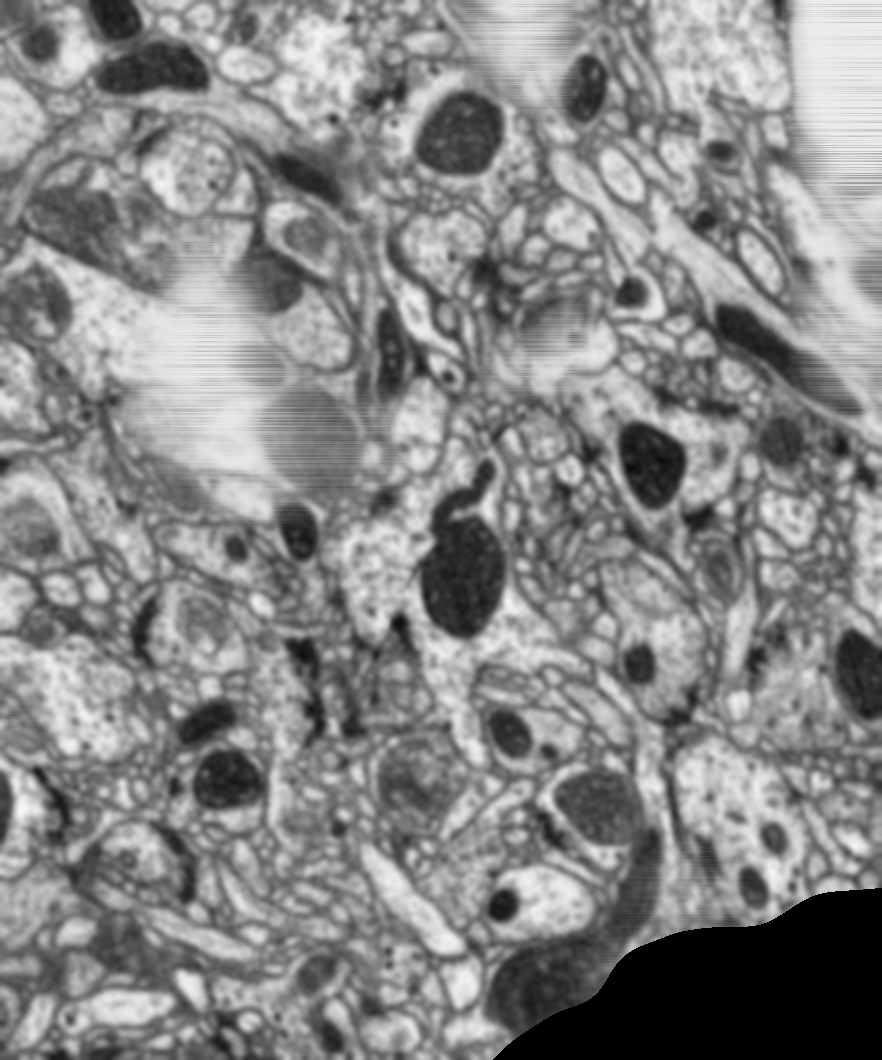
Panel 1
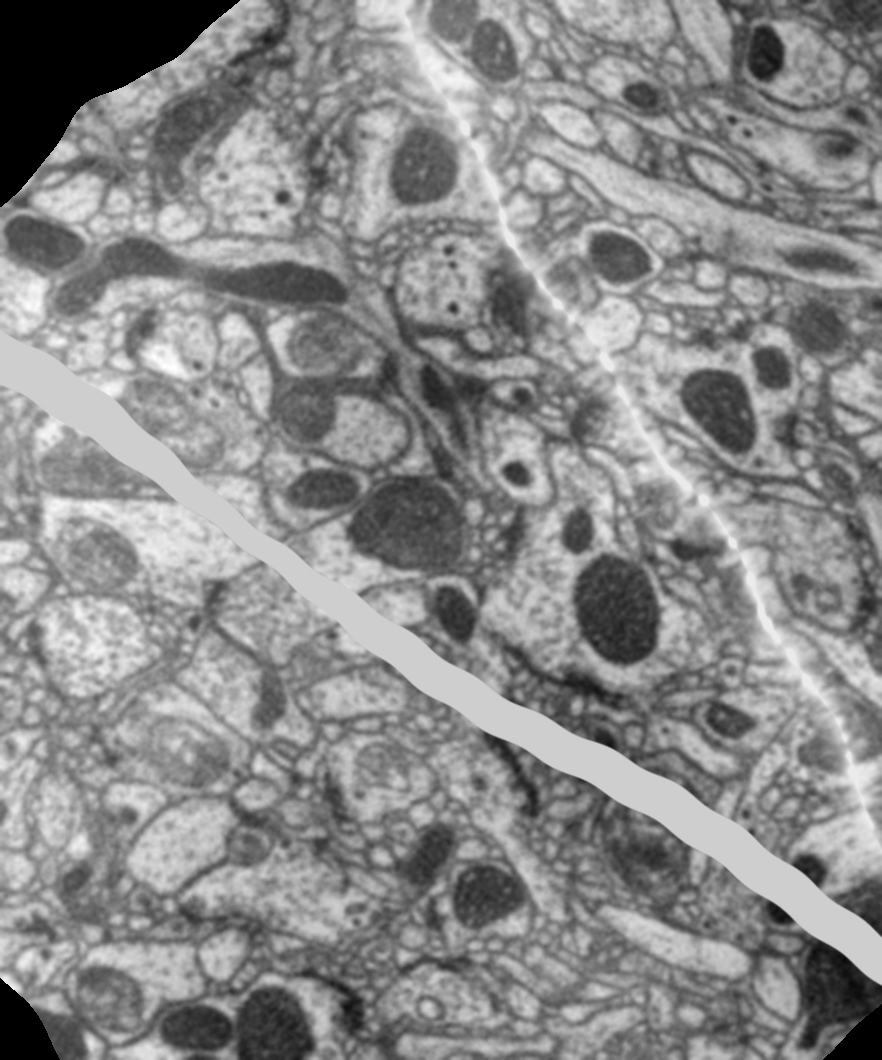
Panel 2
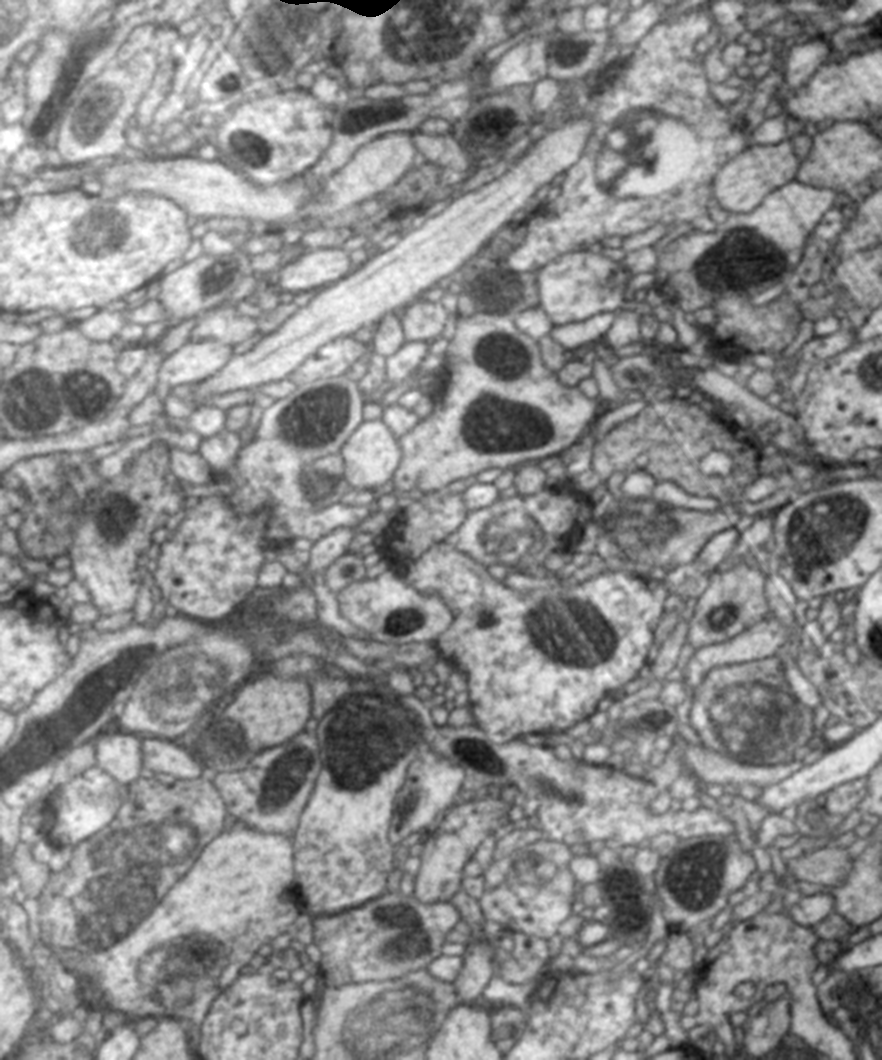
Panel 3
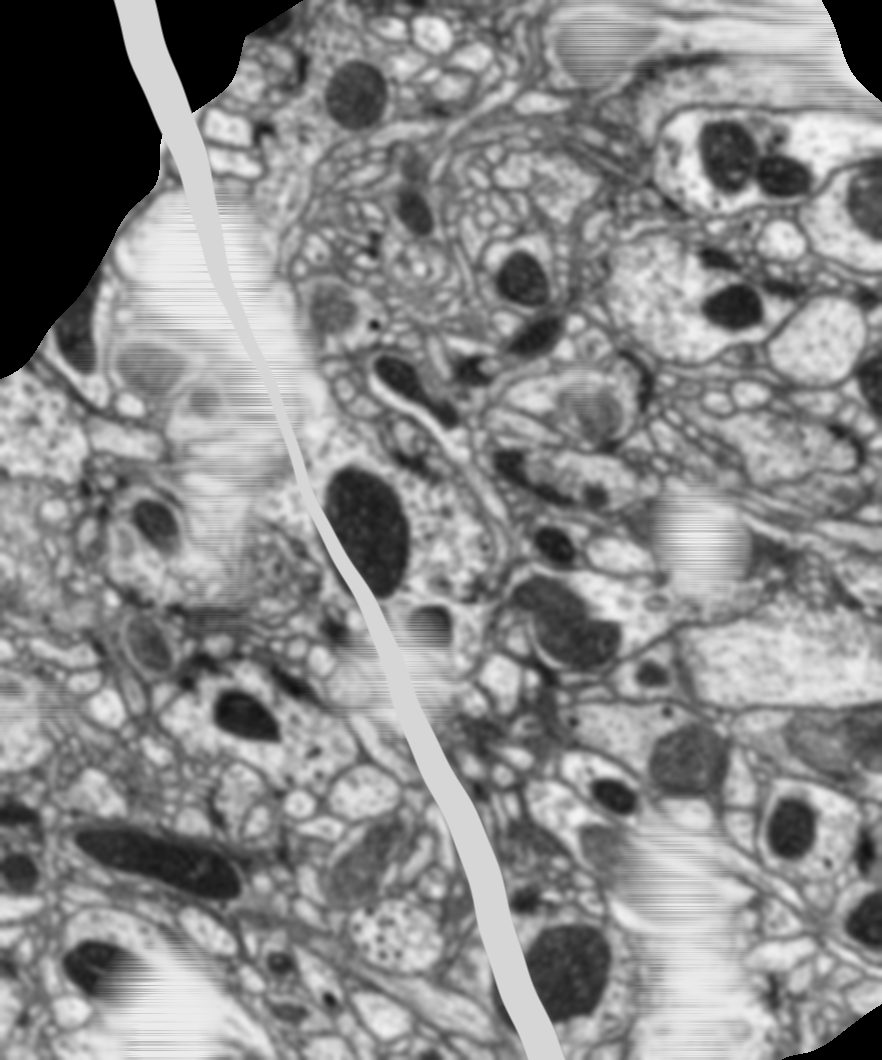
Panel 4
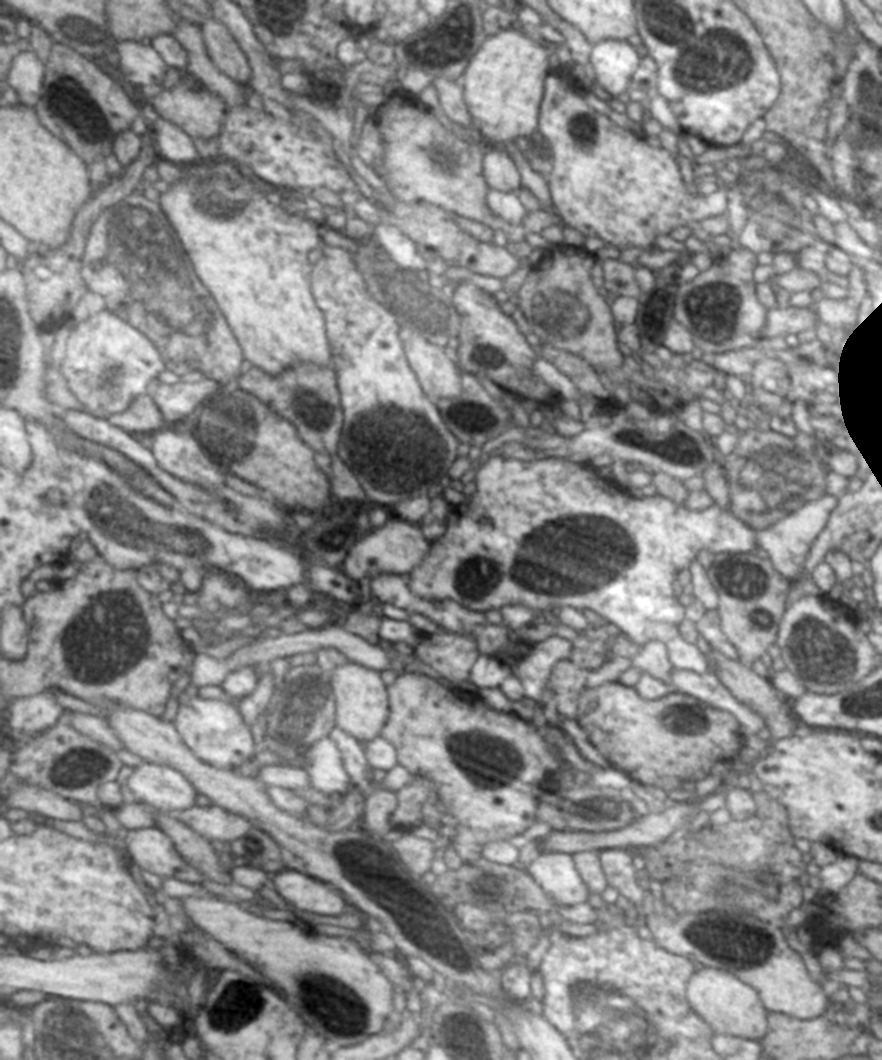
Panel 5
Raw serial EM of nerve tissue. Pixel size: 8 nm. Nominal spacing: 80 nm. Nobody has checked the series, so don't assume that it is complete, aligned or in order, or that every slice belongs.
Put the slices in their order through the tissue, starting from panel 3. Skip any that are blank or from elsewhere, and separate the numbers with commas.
3, 2, 1, 5, 4

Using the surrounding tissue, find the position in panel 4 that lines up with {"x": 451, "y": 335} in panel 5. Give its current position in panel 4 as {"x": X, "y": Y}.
{"x": 630, "y": 519}

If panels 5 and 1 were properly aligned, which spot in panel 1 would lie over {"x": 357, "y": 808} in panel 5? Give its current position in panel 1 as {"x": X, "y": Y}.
{"x": 683, "y": 325}

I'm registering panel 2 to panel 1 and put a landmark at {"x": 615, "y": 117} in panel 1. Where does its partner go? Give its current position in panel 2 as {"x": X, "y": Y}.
{"x": 533, "y": 65}

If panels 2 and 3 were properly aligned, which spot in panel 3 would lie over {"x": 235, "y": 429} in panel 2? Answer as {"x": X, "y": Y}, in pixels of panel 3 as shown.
{"x": 185, "y": 804}

